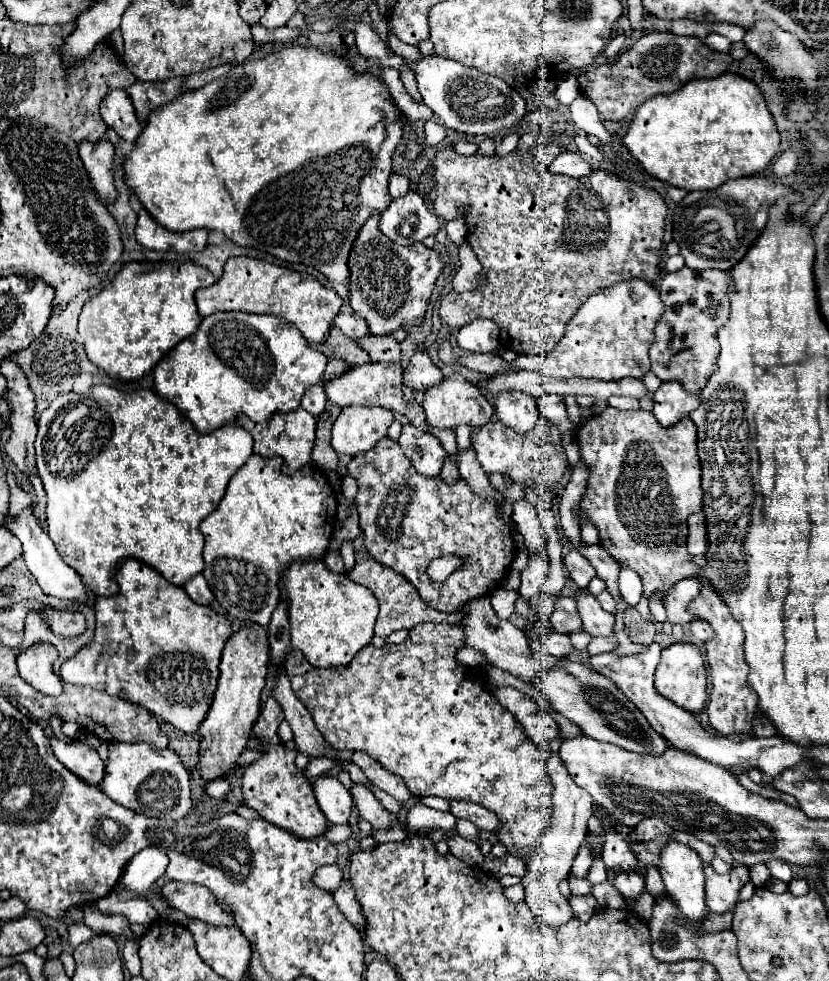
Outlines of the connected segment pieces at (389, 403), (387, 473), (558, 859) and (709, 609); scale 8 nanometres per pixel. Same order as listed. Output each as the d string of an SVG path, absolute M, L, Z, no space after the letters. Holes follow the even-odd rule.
M368 363L368 365L360 365L360 367L354 367L350 371L346 371L342 377L330 381L324 385L324 391L326 391L326 397L340 405L340 407L348 407L348 405L378 405L378 407L384 407L384 409L390 409L390 411L398 411L406 417L412 419L412 423L420 429L430 429L430 433L440 439L442 447L446 449L446 453L454 455L458 449L456 449L456 441L454 441L454 431L448 431L448 429L434 429L426 423L424 415L422 415L422 407L418 403L412 403L412 405L406 405L404 399L402 399L402 365L400 363Z
M388 437L378 441L374 449L358 453L348 463L348 475L356 479L360 489L356 495L356 509L360 515L360 529L364 533L364 545L368 553L378 563L394 567L394 571L402 573L418 589L418 593L430 607L448 613L458 611L466 601L474 597L486 597L488 593L494 593L500 587L516 555L516 545L512 541L510 527L498 517L496 501L476 497L464 479L454 485L446 485L440 477L434 479L420 475L408 461L408 457L402 453L398 441ZM440 555L460 555L466 559L466 565L460 571L452 573L446 581L436 583L430 581L430 577L426 575L426 567L432 559Z
M550 755L550 761L546 765L548 765L550 779L554 783L554 809L552 809L552 819L546 831L542 833L540 847L534 851L534 855L528 857L528 863L526 863L528 871L522 877L522 885L526 895L524 901L534 913L536 921L546 923L550 927L560 927L566 921L570 921L574 913L568 905L568 899L560 895L558 883L568 877L572 861L578 853L578 847L588 833L586 825L588 825L588 819L592 817L592 797L584 789L578 789L578 785L574 785L572 777L566 773L566 767L562 765L562 759L558 755Z
M700 579L700 593L698 597L694 597L688 603L688 611L710 623L714 629L714 637L708 639L706 645L706 661L708 661L708 669L710 669L710 677L712 677L712 691L710 691L710 703L708 703L708 717L710 717L710 725L720 733L720 735L752 735L752 721L756 717L760 717L760 709L758 709L758 695L754 693L754 689L748 687L746 679L748 679L748 663L744 657L744 631L742 625L734 619L732 611L728 609L728 605L722 601L722 597L714 591L714 587Z

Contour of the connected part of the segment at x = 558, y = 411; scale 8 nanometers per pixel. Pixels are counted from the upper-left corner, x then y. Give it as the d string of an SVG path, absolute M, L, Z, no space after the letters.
M542 395L542 397L538 397L538 411L558 431L570 431L570 421L568 421L568 415L566 415L566 405L564 405L560 395Z

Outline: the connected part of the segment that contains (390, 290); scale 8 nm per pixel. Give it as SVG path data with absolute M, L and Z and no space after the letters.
M374 213L370 223L360 229L350 253L350 305L356 315L366 319L370 333L390 335L400 327L422 323L444 263L436 251L422 243L410 247L394 245L394 241L378 231L378 217L380 213Z

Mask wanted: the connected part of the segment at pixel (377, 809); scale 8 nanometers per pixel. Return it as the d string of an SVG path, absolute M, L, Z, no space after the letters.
M352 785L352 797L360 811L360 817L366 819L374 831L388 831L394 823L398 823L398 817L386 811L382 803L372 795L372 791L364 785Z

